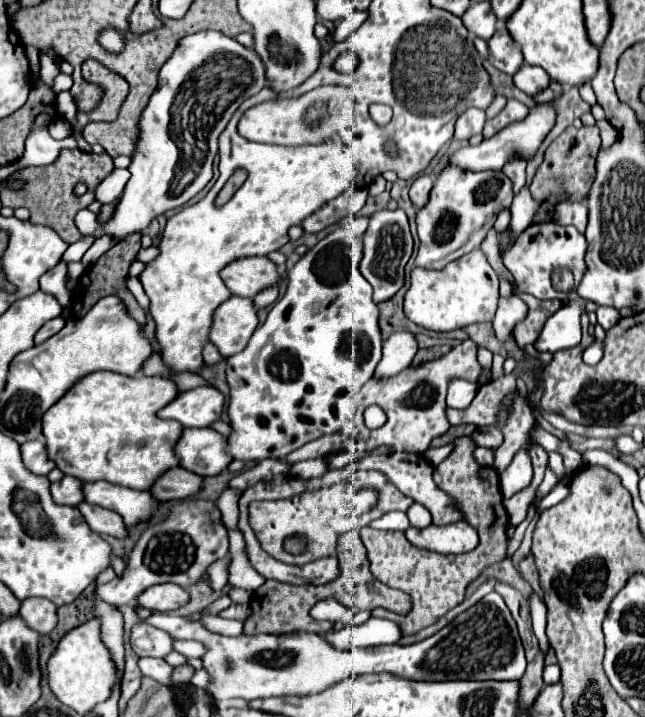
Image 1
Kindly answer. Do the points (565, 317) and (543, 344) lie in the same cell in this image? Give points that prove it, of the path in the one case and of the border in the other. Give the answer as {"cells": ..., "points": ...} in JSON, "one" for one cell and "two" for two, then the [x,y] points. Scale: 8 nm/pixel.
{"cells":"one","points":[[556,338]]}

